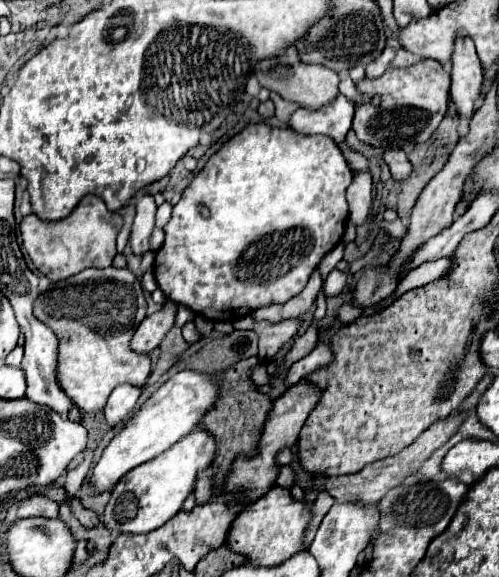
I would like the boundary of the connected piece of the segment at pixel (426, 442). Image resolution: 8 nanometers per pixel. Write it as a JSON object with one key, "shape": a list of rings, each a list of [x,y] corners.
{"shape":[[[450,413],[446,419],[440,419],[436,421],[430,429],[426,429],[410,447],[406,447],[404,451],[396,453],[396,455],[390,455],[386,459],[380,459],[376,463],[370,463],[366,465],[358,475],[350,475],[350,477],[338,477],[338,479],[326,479],[326,489],[330,491],[330,495],[338,501],[338,499],[346,499],[346,495],[362,495],[362,499],[370,499],[370,503],[374,501],[380,501],[386,491],[398,487],[404,479],[416,475],[420,471],[420,467],[424,465],[424,461],[432,455],[432,451],[436,451],[440,445],[444,445],[456,431],[458,427],[464,423],[466,419],[466,413]]]}

